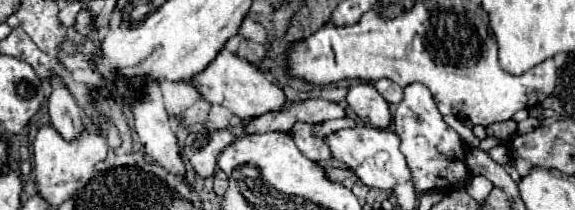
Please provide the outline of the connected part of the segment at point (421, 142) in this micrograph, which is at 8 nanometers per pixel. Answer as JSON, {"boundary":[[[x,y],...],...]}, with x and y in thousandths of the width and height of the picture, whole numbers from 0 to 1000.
{"boundary":[[[737,400],[703,410],[703,467],[685,543],[685,619],[692,629],[699,686],[696,724],[706,743],[706,771],[717,810],[717,857],[723,914],[762,895],[765,914],[786,914],[790,867],[810,867],[810,705],[793,619],[786,619],[762,533],[748,429]]]}

